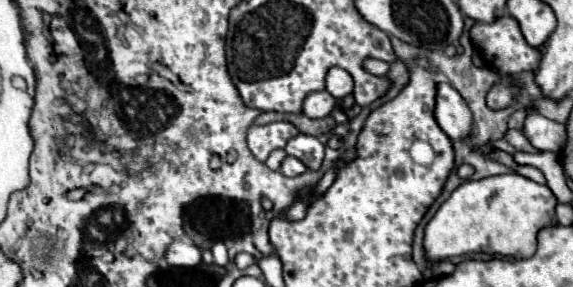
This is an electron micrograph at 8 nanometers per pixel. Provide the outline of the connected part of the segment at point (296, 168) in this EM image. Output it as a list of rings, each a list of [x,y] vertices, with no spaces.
[[[286,157],[286,159],[282,161],[280,171],[282,171],[286,177],[298,177],[298,175],[302,175],[302,173],[306,171],[306,165],[304,165],[302,161],[298,161],[296,157]]]

